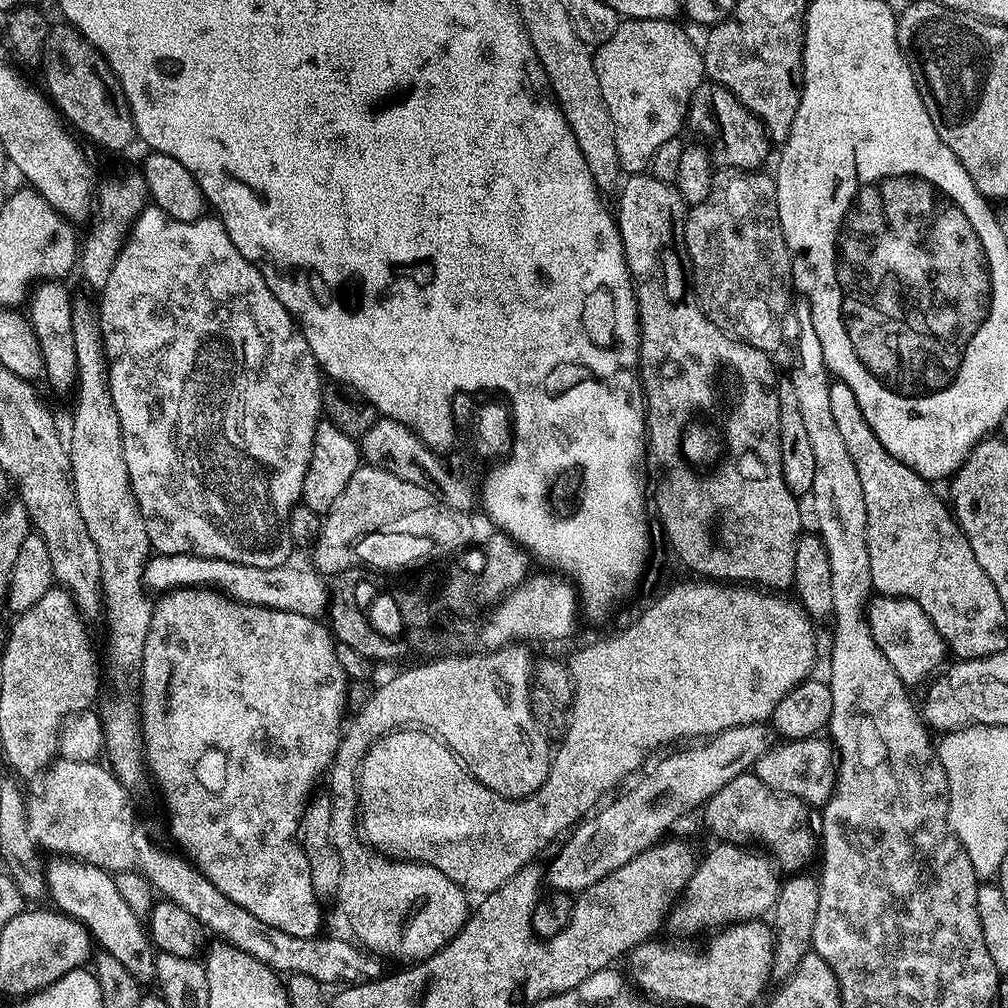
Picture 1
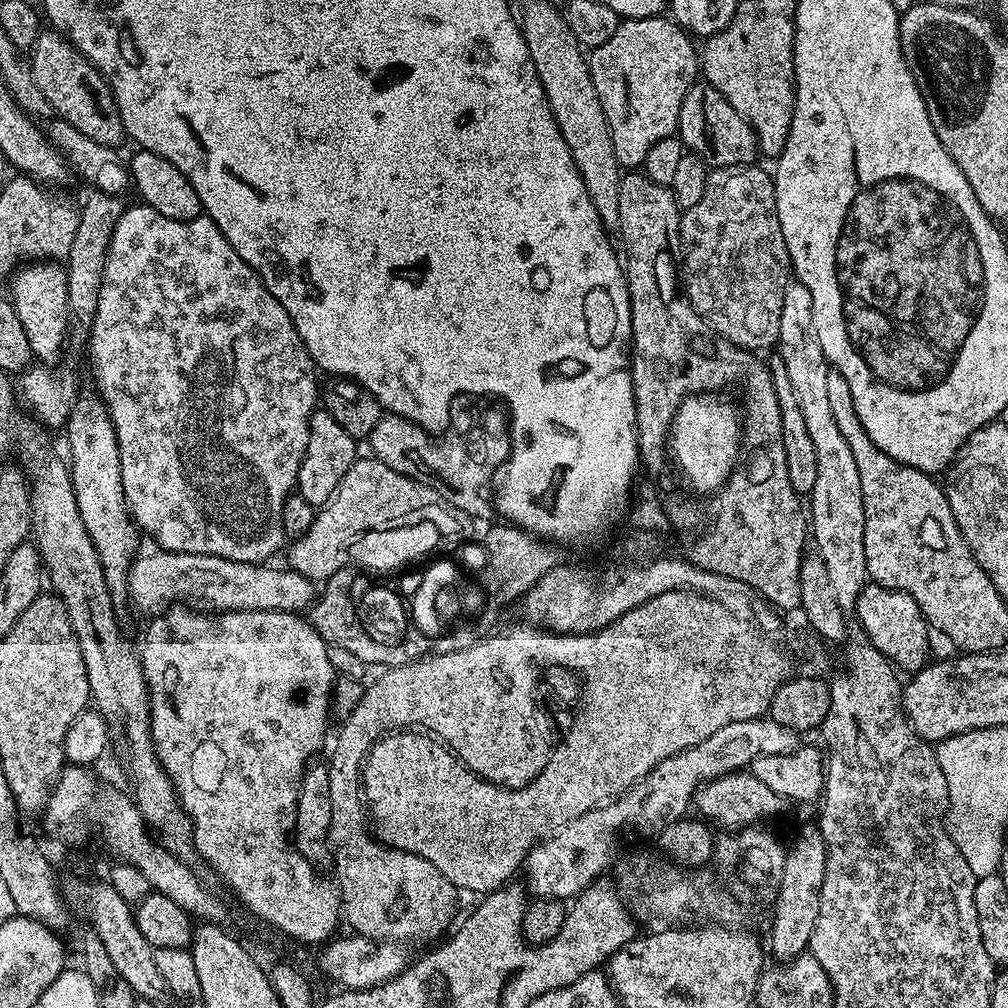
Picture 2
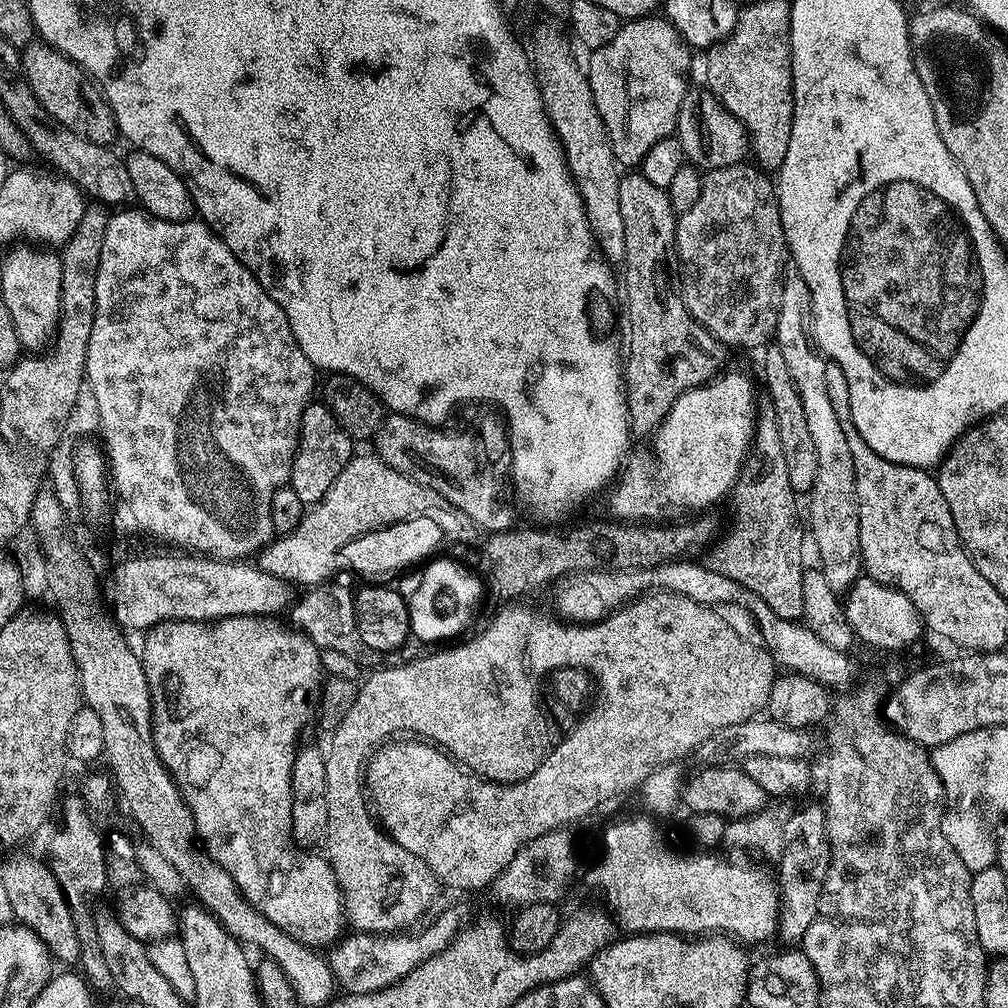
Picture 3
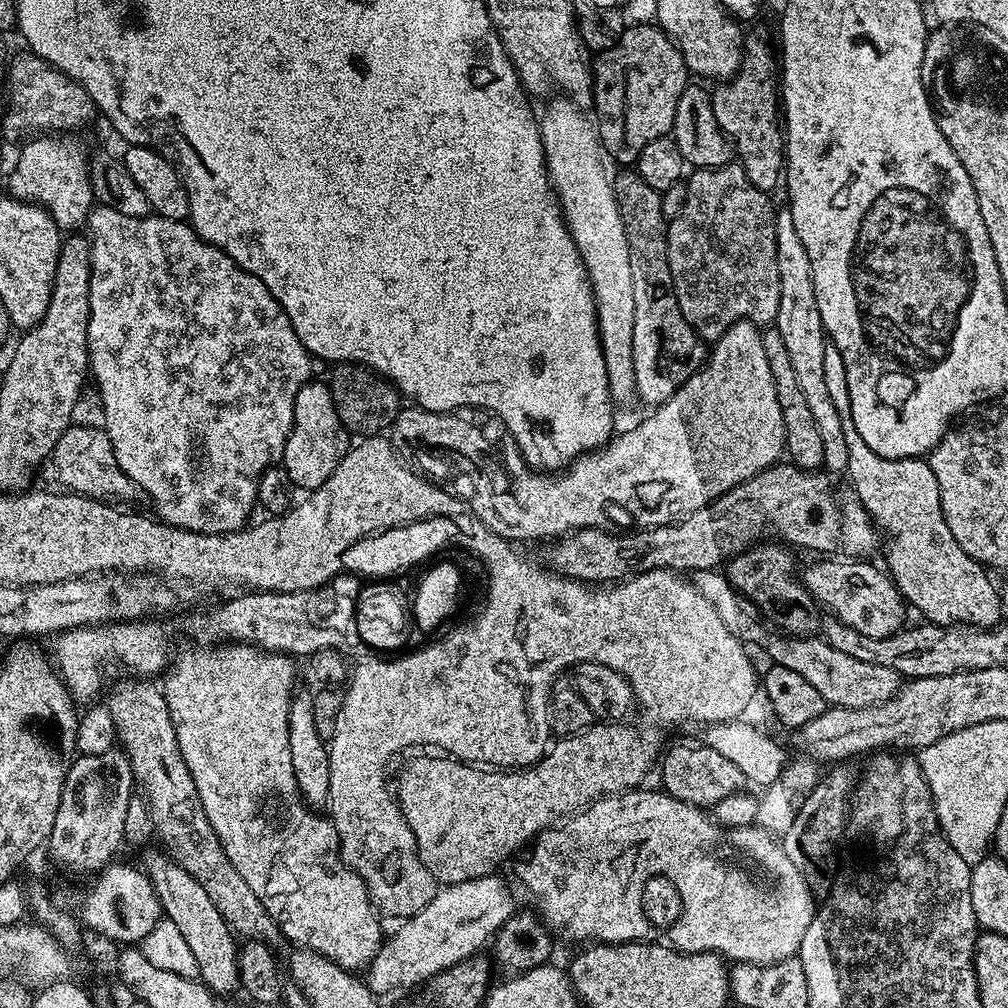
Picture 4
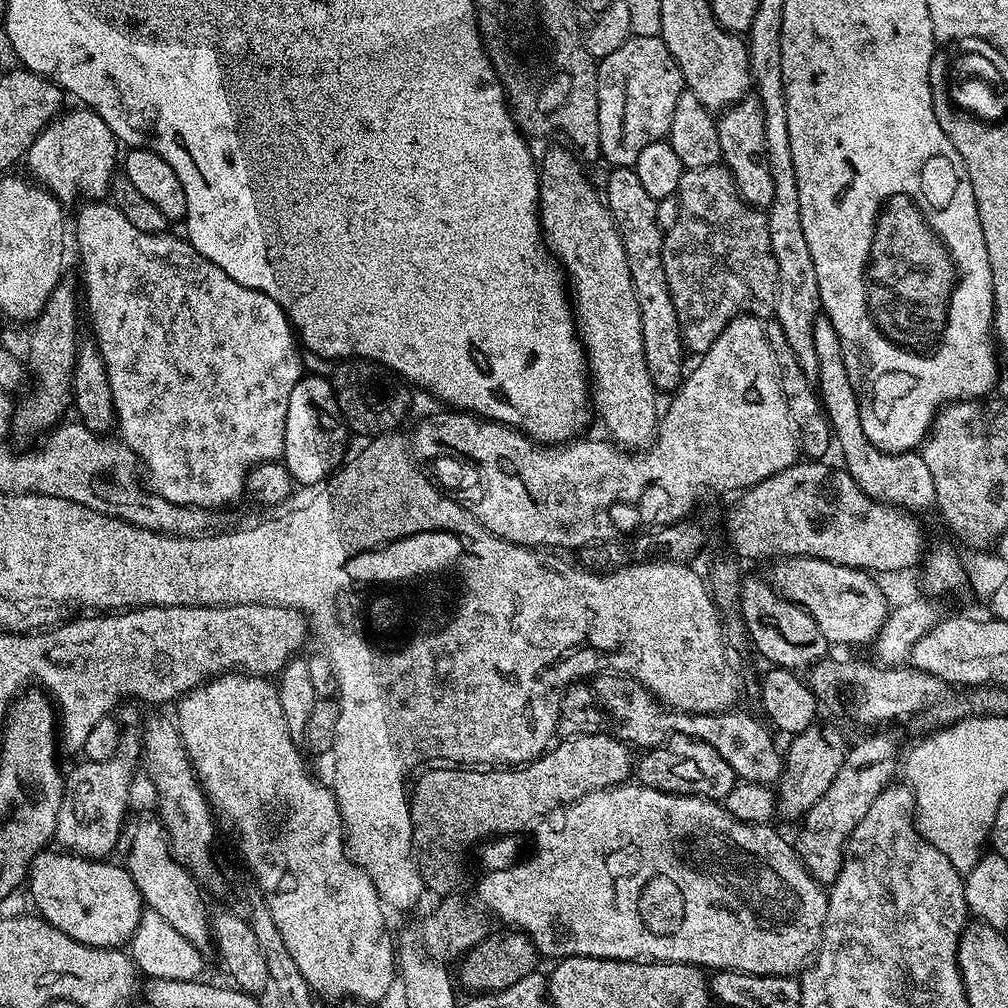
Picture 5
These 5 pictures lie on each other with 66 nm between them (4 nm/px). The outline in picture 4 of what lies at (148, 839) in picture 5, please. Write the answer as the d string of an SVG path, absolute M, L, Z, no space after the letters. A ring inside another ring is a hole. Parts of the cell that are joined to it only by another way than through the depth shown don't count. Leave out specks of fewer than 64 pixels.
M163 850L146 853L142 870L152 881L163 915L174 922L174 926L178 926L182 938L186 938L190 951L194 953L200 971L200 983L221 998L227 997L227 992L237 991L240 983L236 961L238 940L222 914L218 914L214 902L210 902L206 890L202 890L202 886L198 886L198 882L194 882L194 878L190 878L190 874L186 874L186 870L182 870L182 866L178 866Z

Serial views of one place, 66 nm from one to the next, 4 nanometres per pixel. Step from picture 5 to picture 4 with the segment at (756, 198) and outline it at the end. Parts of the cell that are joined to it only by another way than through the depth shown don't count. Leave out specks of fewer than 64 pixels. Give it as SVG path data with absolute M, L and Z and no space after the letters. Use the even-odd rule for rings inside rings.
M749 39L747 41L744 56L740 59L740 68L731 80L721 83L715 93L711 93L710 99L714 118L720 129L728 136L732 144L735 159L741 168L746 170L746 178L758 190L771 193L772 188L781 187L782 177L786 172L786 132L781 124L782 101L778 87L778 60L775 55L768 53L768 48L760 40Z

